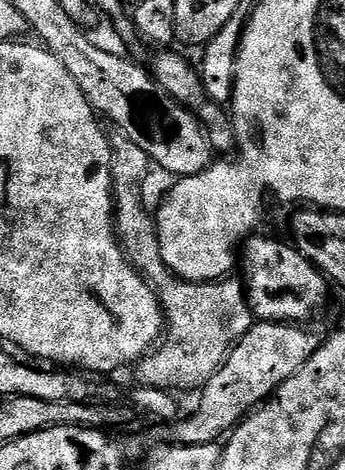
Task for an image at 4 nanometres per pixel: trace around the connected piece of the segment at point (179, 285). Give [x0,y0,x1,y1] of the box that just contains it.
[112,138,254,390]

